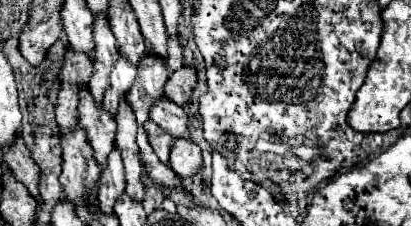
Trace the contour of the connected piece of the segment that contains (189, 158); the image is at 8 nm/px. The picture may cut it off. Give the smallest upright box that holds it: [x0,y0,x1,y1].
[169,140,201,178]

